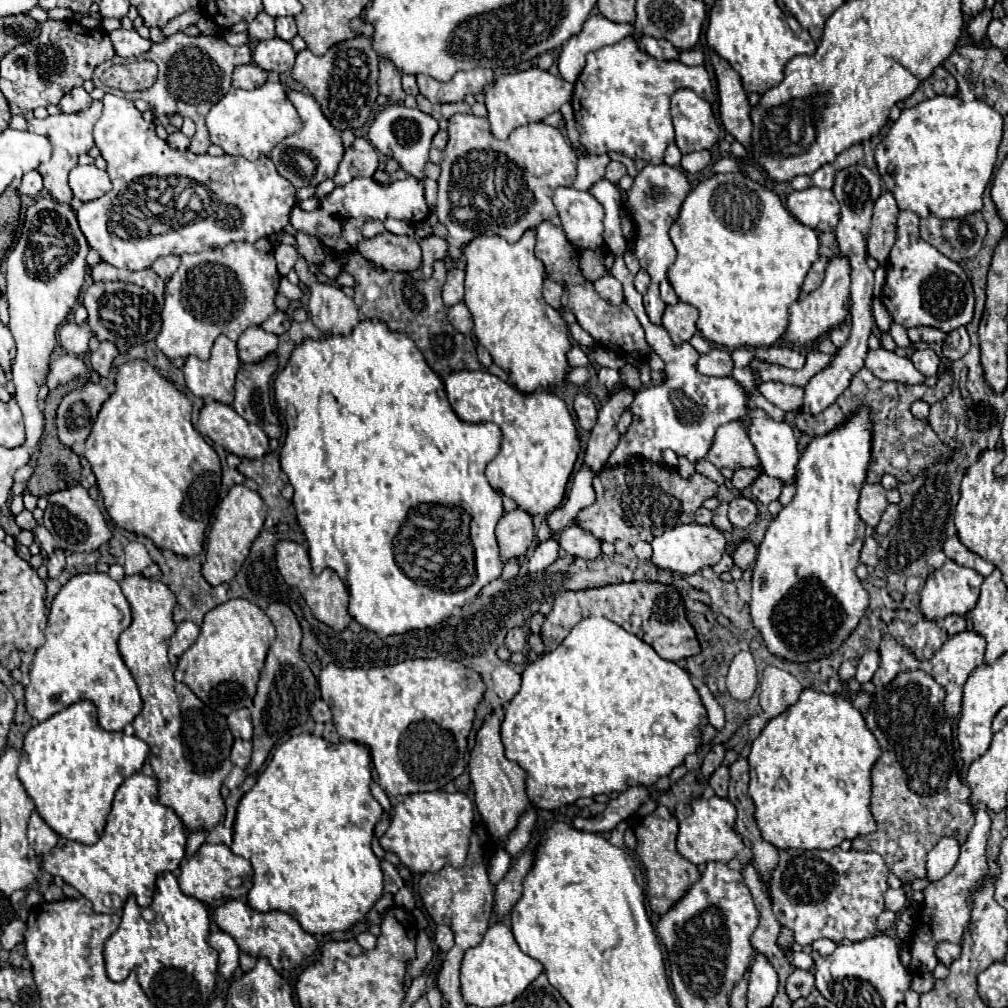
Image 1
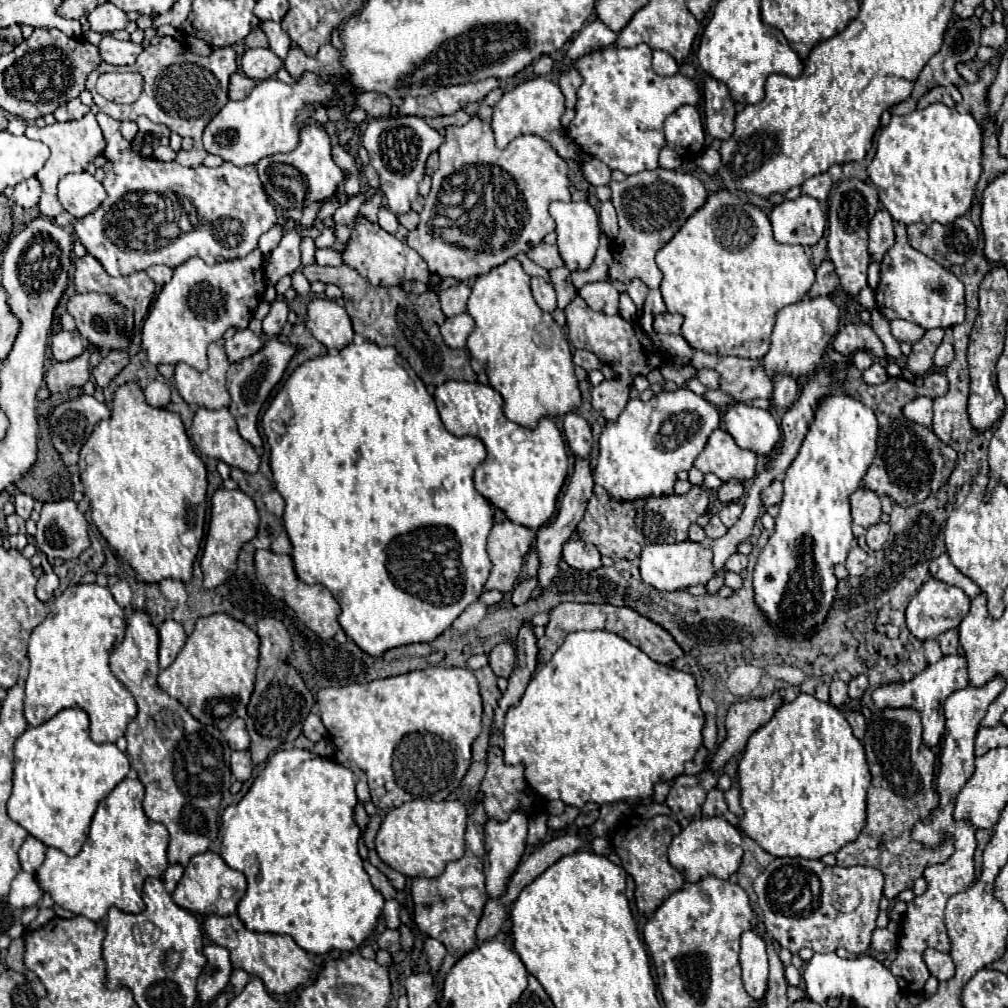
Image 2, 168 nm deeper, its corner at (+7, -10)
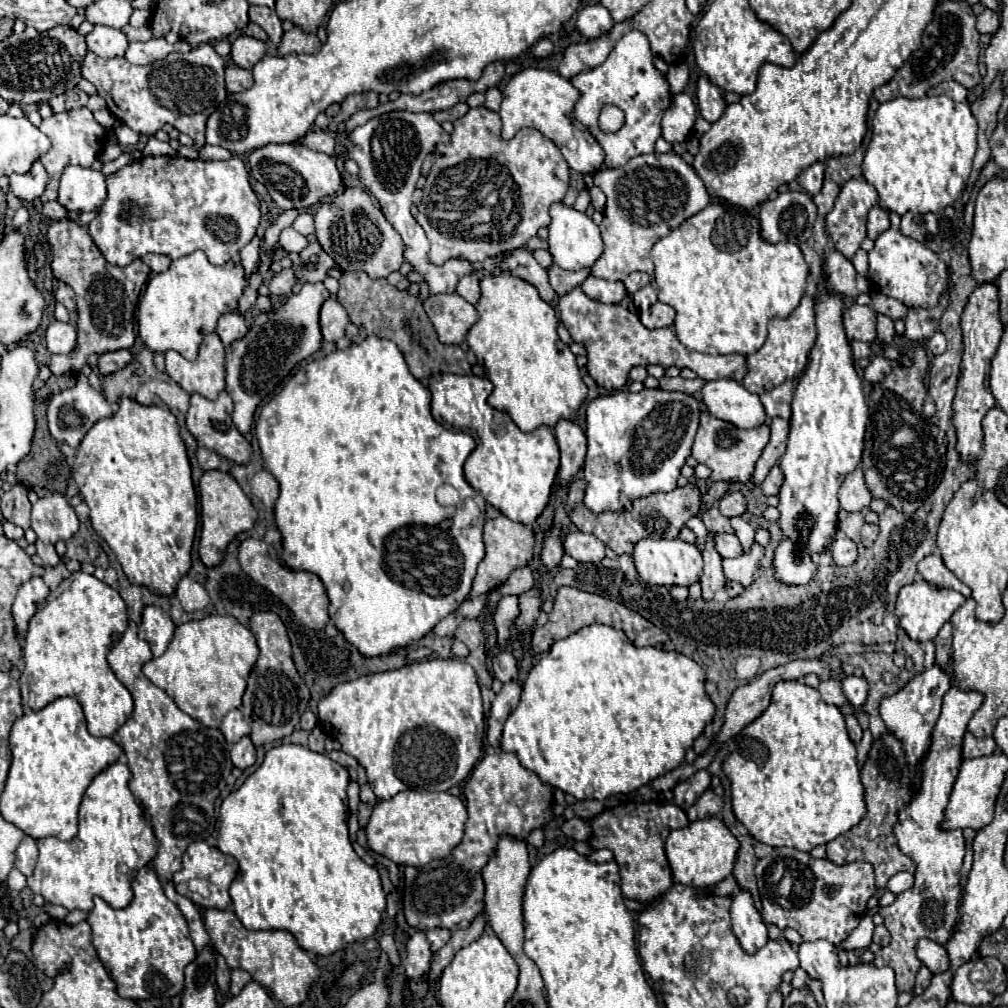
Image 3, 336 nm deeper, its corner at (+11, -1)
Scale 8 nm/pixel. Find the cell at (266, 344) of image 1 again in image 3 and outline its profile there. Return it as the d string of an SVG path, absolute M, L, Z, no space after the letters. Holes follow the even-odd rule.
M225 313L219 317L215 333L221 337L223 345L231 345L247 333L247 323L239 313Z

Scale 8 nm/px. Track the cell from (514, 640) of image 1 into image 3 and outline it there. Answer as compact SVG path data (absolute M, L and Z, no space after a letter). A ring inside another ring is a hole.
M497 649L493 657L493 673L501 683L517 679L517 659L507 649Z

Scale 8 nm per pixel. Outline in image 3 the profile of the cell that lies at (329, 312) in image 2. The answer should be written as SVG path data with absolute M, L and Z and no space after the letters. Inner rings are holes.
M327 299L321 307L321 331L325 341L337 341L345 337L345 327L349 323L349 315L343 305L335 299Z

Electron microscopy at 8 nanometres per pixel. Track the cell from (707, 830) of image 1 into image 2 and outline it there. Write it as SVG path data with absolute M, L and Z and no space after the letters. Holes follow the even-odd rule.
M701 816L699 820L689 822L669 846L669 862L677 868L687 882L699 882L703 876L729 878L741 864L741 832L731 826L723 816ZM725 844L731 844L727 848Z

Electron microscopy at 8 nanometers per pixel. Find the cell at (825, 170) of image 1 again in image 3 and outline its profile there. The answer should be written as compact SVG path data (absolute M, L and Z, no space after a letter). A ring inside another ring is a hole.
M813 163L811 167L807 167L805 171L801 171L799 175L799 185L809 193L809 195L815 195L821 191L821 185L823 185L823 163Z

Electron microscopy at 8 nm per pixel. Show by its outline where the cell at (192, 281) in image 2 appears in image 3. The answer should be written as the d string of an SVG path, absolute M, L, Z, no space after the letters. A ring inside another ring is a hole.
M203 251L185 255L173 261L167 271L157 273L149 279L145 293L137 305L139 337L155 353L175 349L185 359L193 361L203 337L215 331L217 319L223 313L235 309L235 303L245 287L245 273L243 267L237 265L237 261L231 259L225 265L217 267L207 261L207 255Z

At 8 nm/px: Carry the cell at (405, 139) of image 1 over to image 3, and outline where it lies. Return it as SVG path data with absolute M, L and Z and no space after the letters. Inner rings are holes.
M391 111L367 121L365 125L355 127L349 133L349 141L345 145L347 155L359 165L359 181L379 201L383 215L401 235L405 245L403 257L407 263L413 265L413 271L417 271L423 277L423 281L429 285L429 295L455 293L457 281L473 273L473 265L469 261L449 259L443 265L433 265L429 261L429 239L421 229L421 225L409 213L421 163L429 153L435 151L439 143L449 143L447 137L449 135L433 119L431 113Z

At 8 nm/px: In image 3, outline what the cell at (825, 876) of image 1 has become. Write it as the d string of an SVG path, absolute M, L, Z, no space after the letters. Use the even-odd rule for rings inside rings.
M777 847L771 851L771 855L759 859L755 873L757 873L757 887L759 887L761 903L763 903L763 919L767 923L777 925L779 929L785 929L785 927L795 929L805 941L827 939L829 943L839 945L859 925L867 909L867 899L873 897L875 893L873 865L865 861L835 865L829 859L811 859L809 853L803 853L791 847Z

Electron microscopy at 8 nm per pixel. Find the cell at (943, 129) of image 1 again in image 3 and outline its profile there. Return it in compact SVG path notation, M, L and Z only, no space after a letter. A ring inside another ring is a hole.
M947 95L923 97L923 99L893 99L881 103L871 121L871 141L863 159L863 175L877 189L879 205L899 215L911 213L939 213L947 205L953 205L969 179L973 167L973 155L977 149L977 121L969 109L969 103L957 103Z

